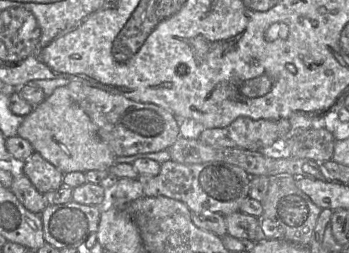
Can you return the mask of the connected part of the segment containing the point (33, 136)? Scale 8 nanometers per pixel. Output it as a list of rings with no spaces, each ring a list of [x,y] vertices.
[[[67,86],[56,88],[41,104],[34,106],[19,126],[18,136],[28,140],[35,152],[63,174],[108,170],[117,157],[110,146],[99,137],[89,116],[73,101]]]

